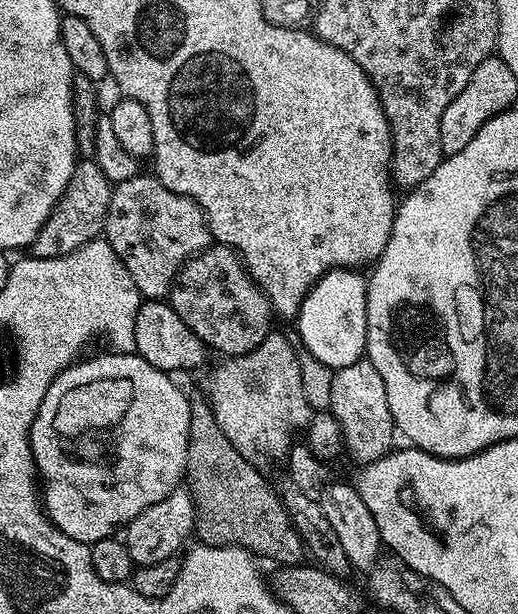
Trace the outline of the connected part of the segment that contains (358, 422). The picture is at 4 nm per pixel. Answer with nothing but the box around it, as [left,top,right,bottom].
[328,358,396,465]

